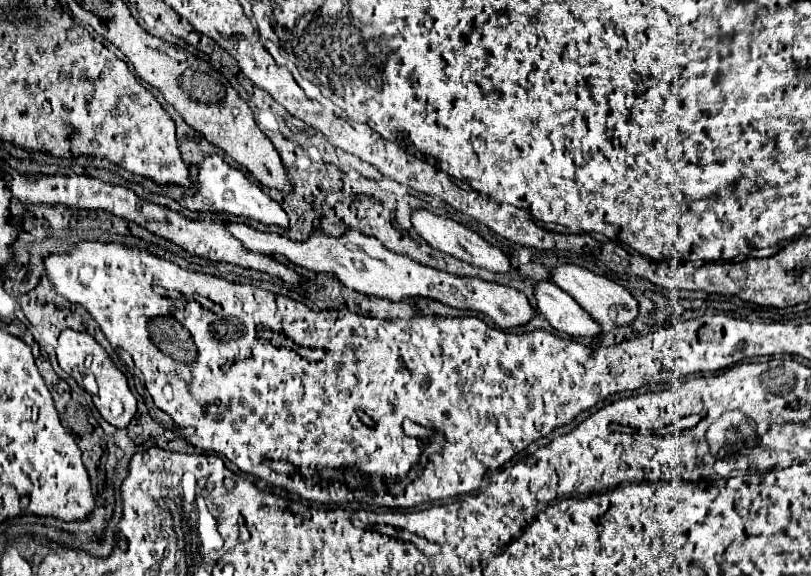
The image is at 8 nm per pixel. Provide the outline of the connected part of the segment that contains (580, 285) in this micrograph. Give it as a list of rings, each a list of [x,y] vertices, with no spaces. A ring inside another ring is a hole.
[[[561,264],[551,270],[549,280],[557,284],[561,290],[565,290],[567,294],[571,294],[571,298],[575,298],[575,302],[579,302],[579,306],[583,306],[583,310],[587,310],[587,314],[591,314],[591,318],[595,318],[605,330],[621,324],[631,324],[633,318],[637,316],[637,300],[623,286],[619,286],[617,282],[605,276],[597,276],[587,268],[575,264]],[[609,308],[615,308],[613,318],[609,316]]]

